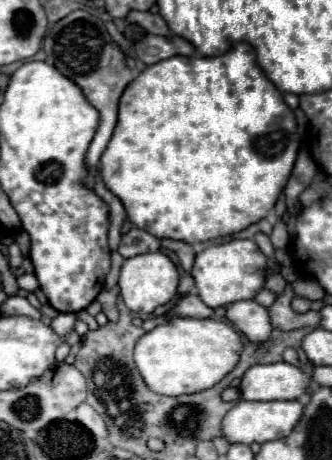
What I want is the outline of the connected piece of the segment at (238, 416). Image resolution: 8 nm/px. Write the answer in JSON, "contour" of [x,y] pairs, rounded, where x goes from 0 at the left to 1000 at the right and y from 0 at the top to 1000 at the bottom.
{"contour":[[[717,872],[681,902],[675,920],[669,920],[669,937],[675,950],[693,963],[801,963],[801,959],[825,959],[825,954],[849,954],[861,946],[873,946],[873,937],[886,933],[886,924],[904,915],[916,898],[916,880],[904,872]]]}

